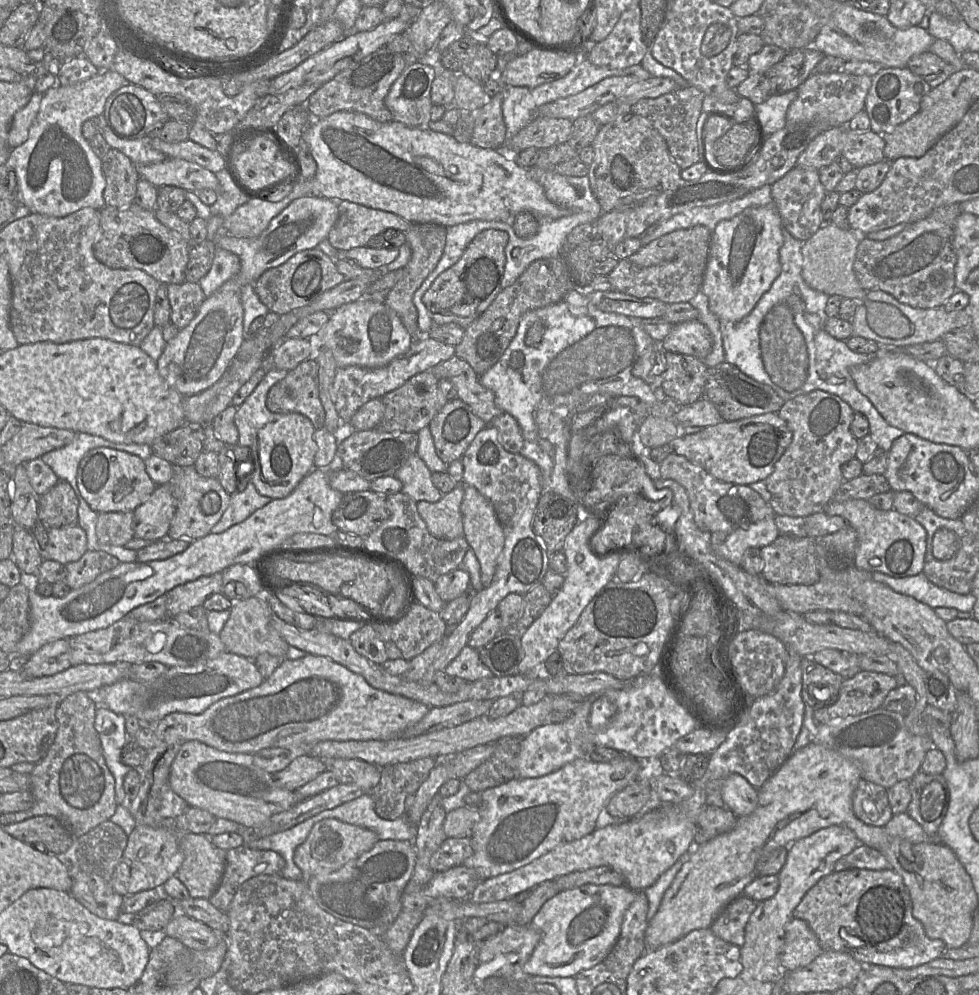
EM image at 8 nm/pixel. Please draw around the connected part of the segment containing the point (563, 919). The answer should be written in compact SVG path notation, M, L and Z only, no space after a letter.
M584 884L578 887L562 890L554 895L552 898L548 899L537 912L537 914L533 917L531 921L531 925L536 928L540 934L540 940L535 946L530 958L523 964L522 969L525 973L529 975L541 975L541 976L549 976L549 977L575 977L580 971L589 969L600 961L602 961L609 951L612 949L616 940L619 937L621 923L623 920L623 915L629 905L632 903L635 897L635 891L629 888L626 885L622 886L613 886L609 884L597 885L597 884Z

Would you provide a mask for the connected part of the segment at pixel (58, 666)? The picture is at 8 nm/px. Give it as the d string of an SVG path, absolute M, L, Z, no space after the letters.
M59 639L33 653L21 671L32 677L44 677L62 672L71 666L69 639Z

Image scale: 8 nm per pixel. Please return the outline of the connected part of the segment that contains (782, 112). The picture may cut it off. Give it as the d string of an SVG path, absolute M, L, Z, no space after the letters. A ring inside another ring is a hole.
M797 90L769 96L763 103L755 105L755 113L766 136L770 136L787 125L786 114L797 98Z

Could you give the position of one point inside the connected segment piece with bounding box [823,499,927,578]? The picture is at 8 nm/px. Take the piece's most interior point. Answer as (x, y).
(891, 543)

